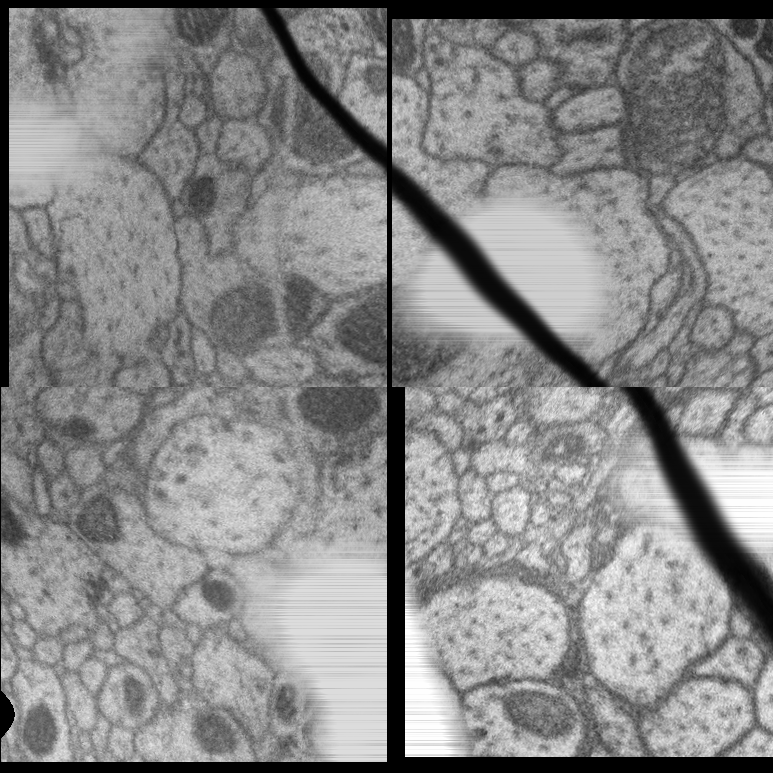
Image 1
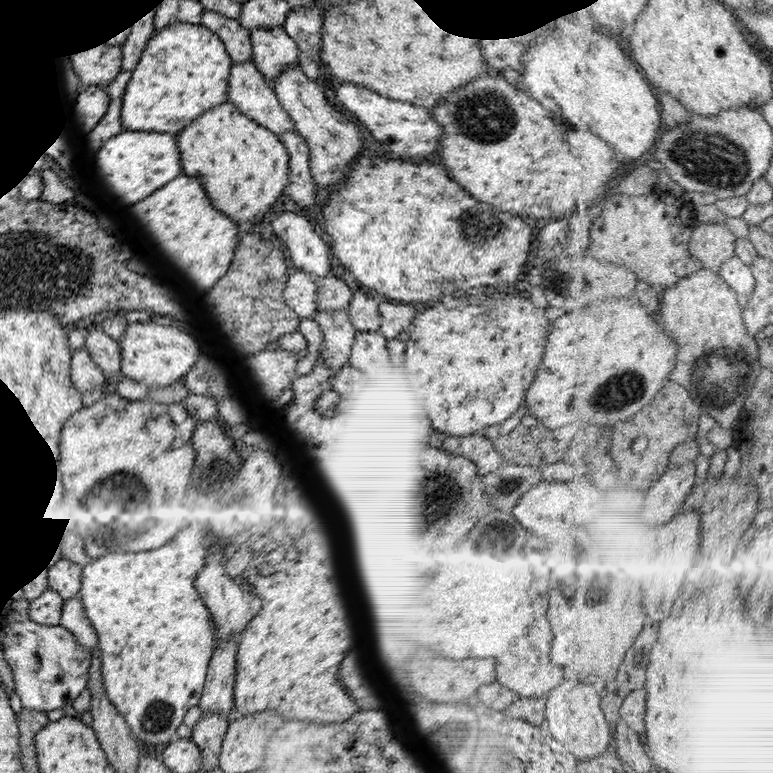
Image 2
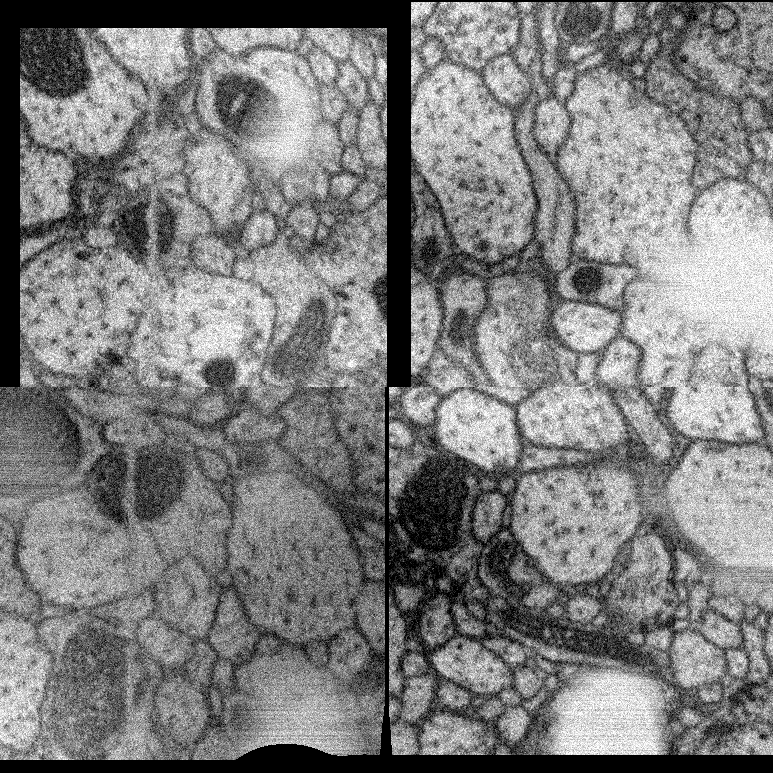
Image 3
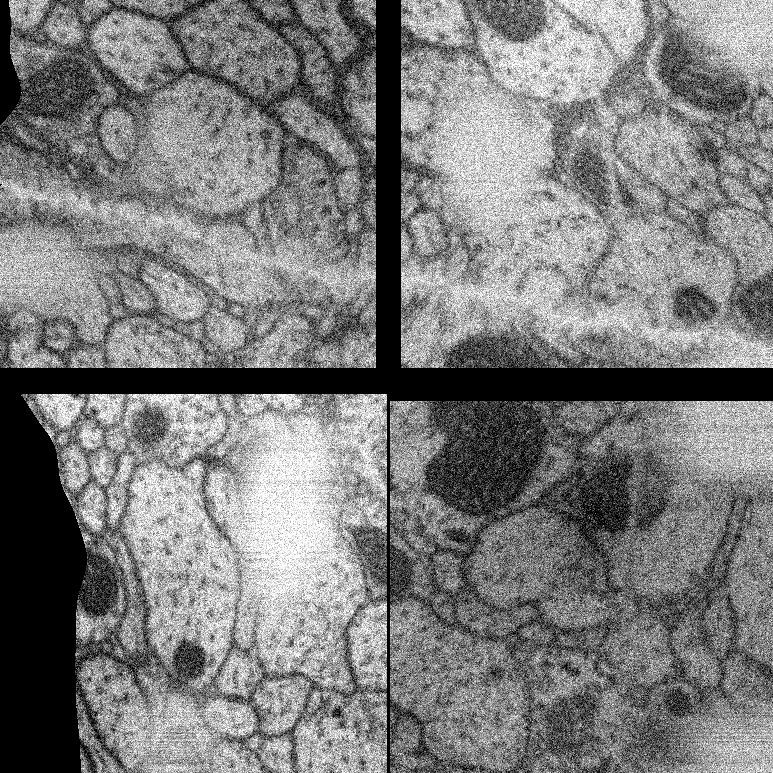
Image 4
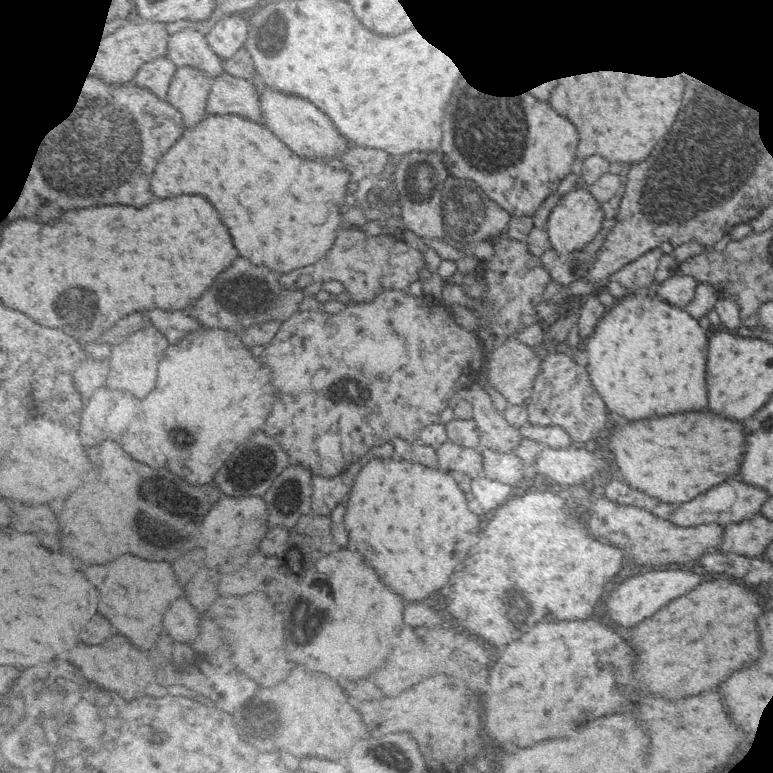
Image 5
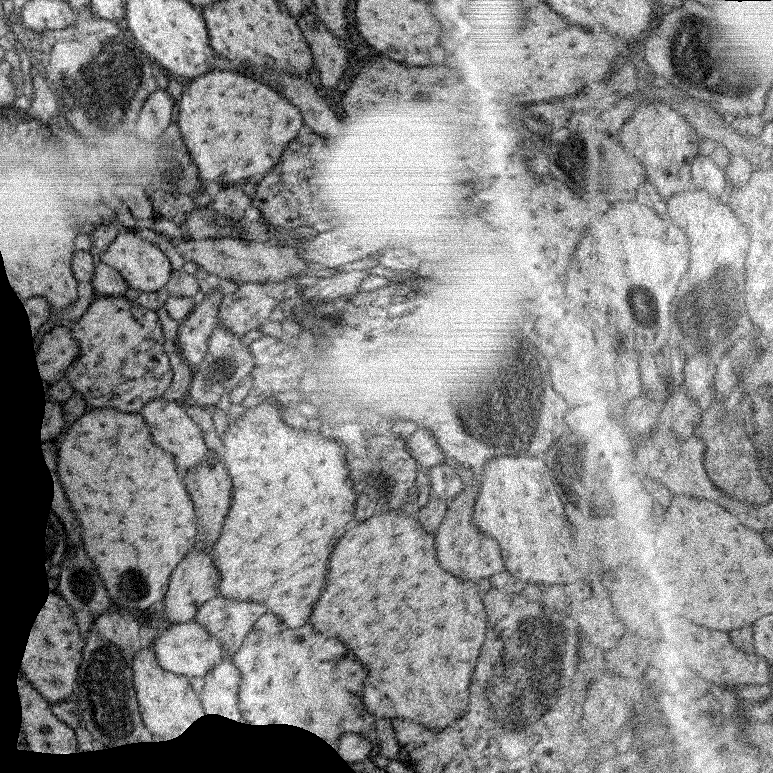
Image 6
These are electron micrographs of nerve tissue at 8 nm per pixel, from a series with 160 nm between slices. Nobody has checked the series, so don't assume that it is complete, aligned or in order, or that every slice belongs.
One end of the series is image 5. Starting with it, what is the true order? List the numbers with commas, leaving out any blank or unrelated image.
5, 2, 4, 6, 3, 1

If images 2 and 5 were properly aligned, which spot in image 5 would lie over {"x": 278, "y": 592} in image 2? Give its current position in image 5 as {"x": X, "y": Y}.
{"x": 322, "y": 195}

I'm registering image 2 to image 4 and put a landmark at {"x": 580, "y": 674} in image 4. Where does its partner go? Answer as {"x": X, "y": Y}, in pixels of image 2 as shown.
{"x": 535, "y": 730}

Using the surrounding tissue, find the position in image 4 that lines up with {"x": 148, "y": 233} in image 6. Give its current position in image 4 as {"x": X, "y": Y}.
{"x": 179, "y": 256}

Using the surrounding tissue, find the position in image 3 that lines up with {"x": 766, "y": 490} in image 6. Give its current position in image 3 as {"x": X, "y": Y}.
{"x": 340, "y": 477}

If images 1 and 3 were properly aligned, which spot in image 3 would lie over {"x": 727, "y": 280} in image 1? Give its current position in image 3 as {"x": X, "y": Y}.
{"x": 496, "y": 109}

